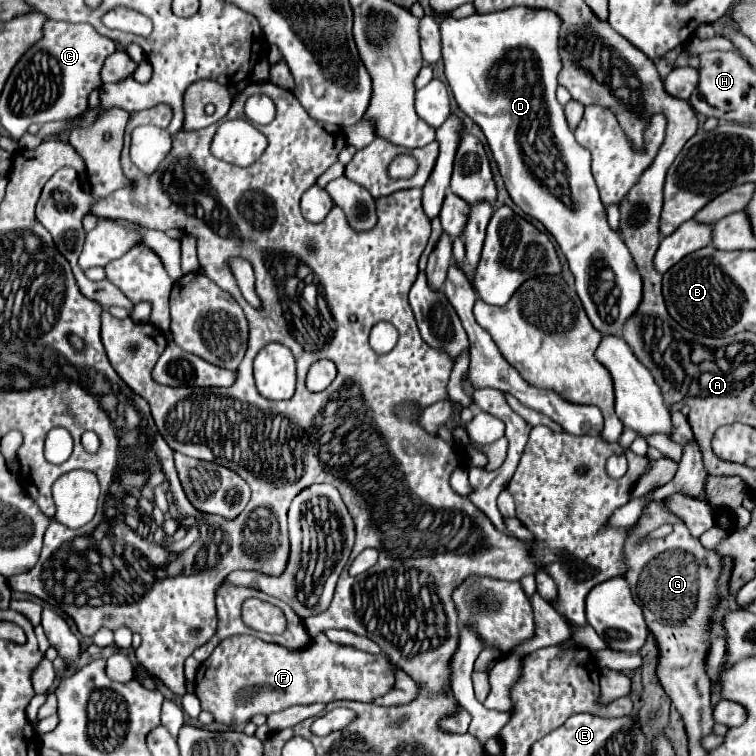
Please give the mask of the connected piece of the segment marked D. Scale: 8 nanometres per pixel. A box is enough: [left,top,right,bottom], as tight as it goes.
[439,5,643,335]

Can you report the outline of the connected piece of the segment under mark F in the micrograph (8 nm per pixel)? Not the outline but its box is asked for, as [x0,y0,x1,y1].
[195,633,395,725]

